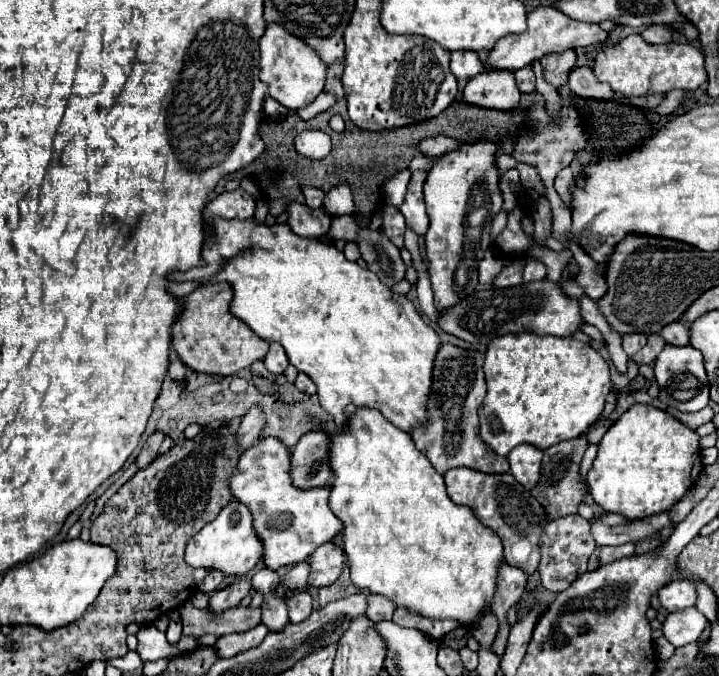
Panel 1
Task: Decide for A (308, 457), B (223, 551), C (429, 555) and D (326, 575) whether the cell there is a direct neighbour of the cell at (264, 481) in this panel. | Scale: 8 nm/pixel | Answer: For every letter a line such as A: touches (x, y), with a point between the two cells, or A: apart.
A: touches (296, 484)
B: touches (253, 523)
C: touches (333, 511)
D: touches (317, 548)

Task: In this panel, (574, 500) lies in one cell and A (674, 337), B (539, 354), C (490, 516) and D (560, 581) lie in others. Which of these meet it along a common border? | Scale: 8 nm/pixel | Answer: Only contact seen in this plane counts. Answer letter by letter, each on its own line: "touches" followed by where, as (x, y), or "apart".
A: apart
B: touches (550, 447)
C: touches (541, 505)
D: touches (563, 516)

